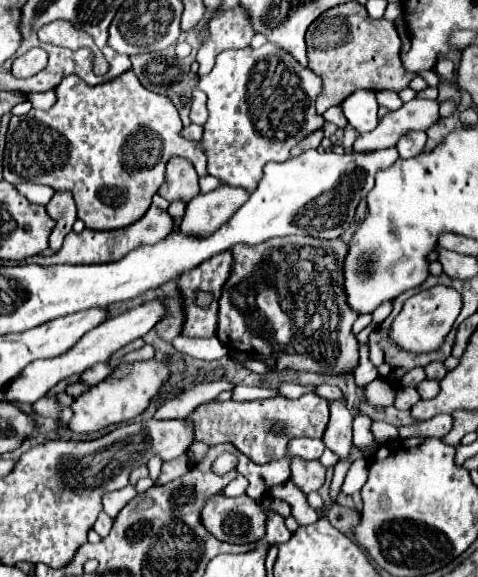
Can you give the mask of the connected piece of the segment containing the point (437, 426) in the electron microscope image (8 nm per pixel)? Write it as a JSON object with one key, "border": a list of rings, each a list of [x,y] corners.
{"border":[[[443,414],[443,416],[435,416],[427,422],[417,422],[417,424],[411,424],[411,426],[403,426],[399,428],[399,436],[401,438],[411,438],[411,436],[445,436],[451,428],[453,428],[453,422],[455,418],[451,414]]]}

